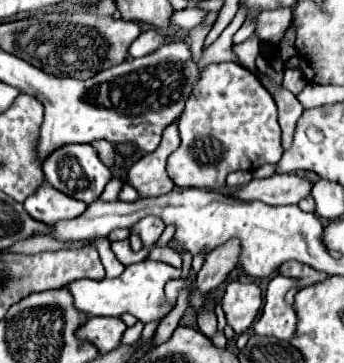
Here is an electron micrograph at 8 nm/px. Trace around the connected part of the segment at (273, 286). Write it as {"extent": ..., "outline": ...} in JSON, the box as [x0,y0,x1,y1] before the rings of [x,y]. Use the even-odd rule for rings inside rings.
{"extent":[253,276,297,340],"outline":[[[273,276],[269,280],[261,318],[253,324],[255,334],[275,336],[279,340],[289,340],[293,336],[297,316],[295,316],[295,312],[291,312],[291,306],[285,304],[285,294],[291,286],[295,286],[293,278]]]}

